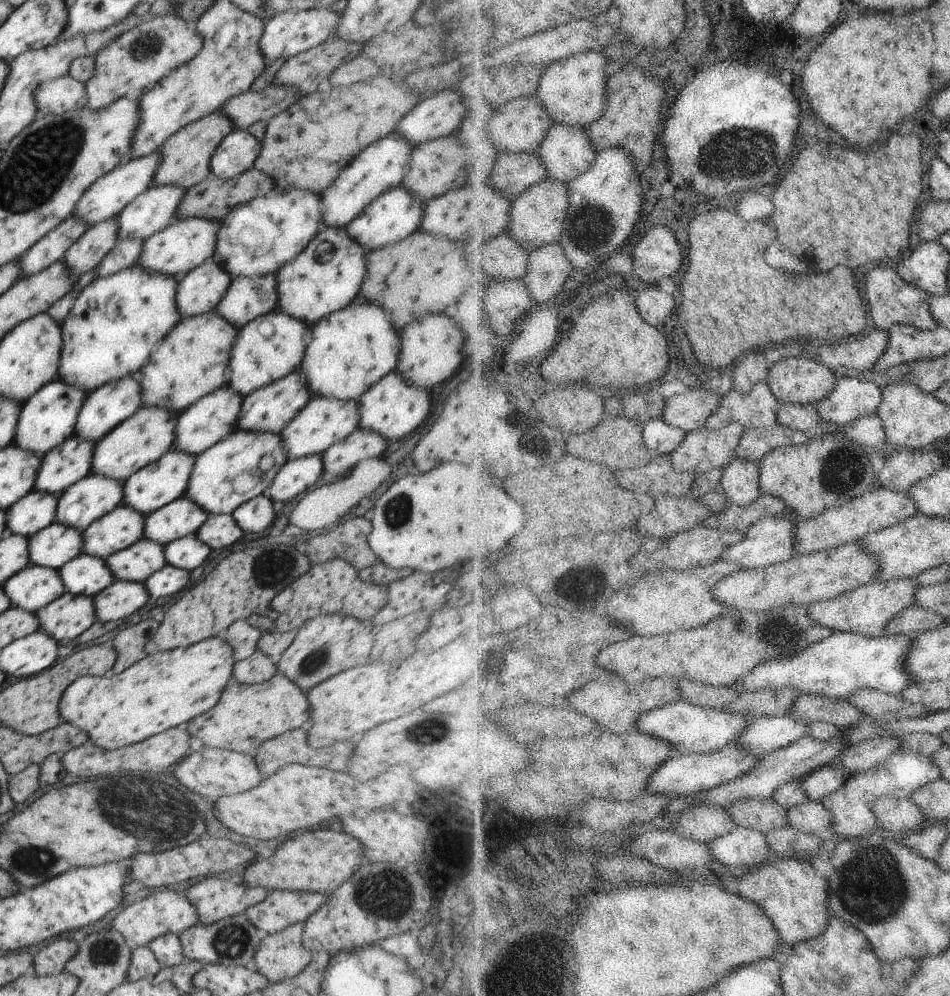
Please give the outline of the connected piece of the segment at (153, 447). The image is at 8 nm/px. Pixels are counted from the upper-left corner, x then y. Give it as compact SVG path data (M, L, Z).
M141 407L130 419L124 420L116 428L113 428L105 437L96 444L93 452L91 472L124 482L130 475L141 468L156 462L161 456L174 448L177 432L177 421L180 414L162 408Z

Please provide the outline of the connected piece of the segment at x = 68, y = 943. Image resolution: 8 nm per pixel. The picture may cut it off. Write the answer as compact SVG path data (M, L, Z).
M57 938L43 947L33 958L32 973L38 976L56 975L65 970L65 964L78 952L74 940Z

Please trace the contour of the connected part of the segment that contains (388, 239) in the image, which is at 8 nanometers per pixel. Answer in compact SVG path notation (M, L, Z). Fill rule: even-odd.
M402 184L384 192L373 202L370 202L361 214L358 214L346 227L348 235L357 243L362 244L366 250L382 248L394 242L400 242L402 238L410 236L412 232L418 230L422 222L422 214L425 208L422 208L422 201L415 197Z

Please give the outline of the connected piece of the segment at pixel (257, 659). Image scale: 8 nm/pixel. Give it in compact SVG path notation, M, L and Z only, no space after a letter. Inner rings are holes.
M256 649L252 656L233 664L232 680L247 685L258 684L273 677L278 671L273 660Z

